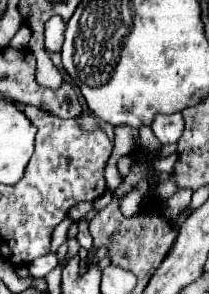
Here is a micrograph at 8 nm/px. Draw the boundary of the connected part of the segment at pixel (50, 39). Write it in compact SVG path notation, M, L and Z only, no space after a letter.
M49 18L45 22L45 48L49 52L59 52L63 44L63 32L65 32L65 22L63 18Z

